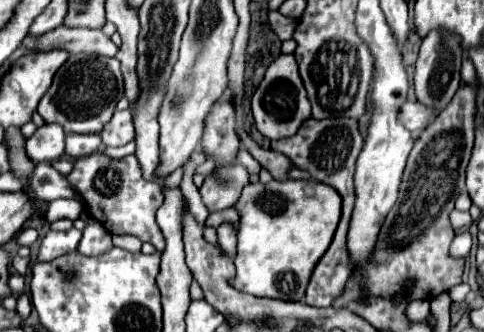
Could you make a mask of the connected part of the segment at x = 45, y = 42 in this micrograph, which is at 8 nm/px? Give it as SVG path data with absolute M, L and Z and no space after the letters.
M64 25L40 37L26 37L22 45L32 51L66 49L68 53L96 53L108 57L114 57L118 51L110 37L106 37L100 29L70 29Z

